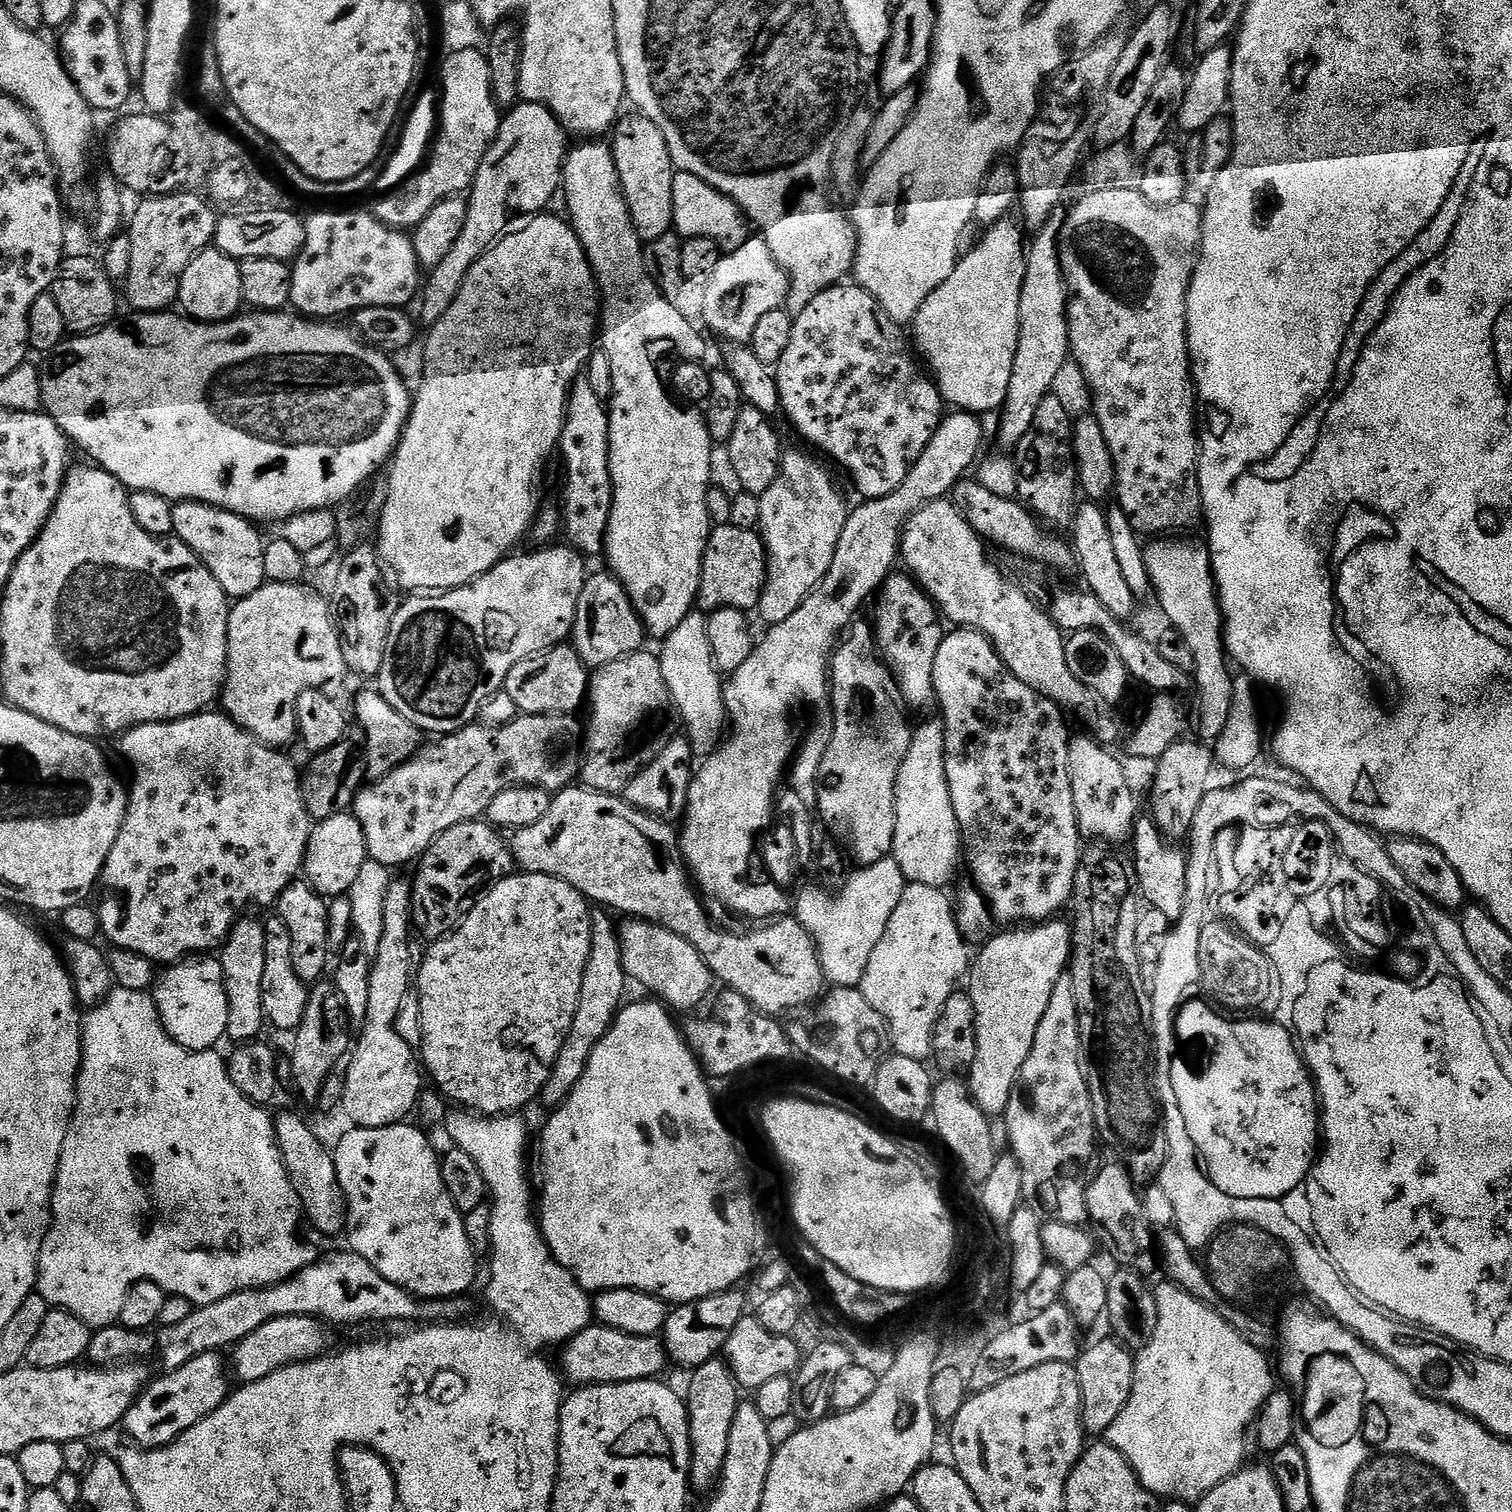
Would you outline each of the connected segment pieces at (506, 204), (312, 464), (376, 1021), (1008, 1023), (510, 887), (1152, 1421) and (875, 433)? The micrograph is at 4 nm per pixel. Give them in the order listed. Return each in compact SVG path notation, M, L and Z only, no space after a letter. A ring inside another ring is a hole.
M516 104L501 119L496 141L478 166L476 180L467 197L468 217L458 242L454 242L450 254L438 262L438 266L427 273L422 288L420 316L428 326L437 324L450 310L452 299L460 293L466 274L501 236L509 231L512 216L531 217L540 214L552 200L552 195L562 188L564 170L564 148L566 133L558 118L544 104ZM424 296L424 301L423 300Z
M171 311L132 314L125 324L113 322L96 332L73 335L59 344L51 353L49 360L52 361L40 368L43 411L54 418L77 449L80 447L92 459L89 461L93 465L117 476L125 488L132 492L153 492L173 502L207 504L209 508L221 508L261 525L276 526L303 512L332 510L344 504L360 492L364 483L363 488L372 480L371 476L383 464L385 467L391 461L412 414L413 397L410 388L408 392L400 381L395 366L388 361L391 359L379 348L369 346L351 331L335 328L332 325L335 323L309 322L299 314L288 316L287 311L240 314L222 324L202 324L172 315Z
M397 875L390 882L390 886L386 890L386 903L382 906L382 942L378 942L378 950L371 957L372 969L370 970L370 998L366 998L366 1022L359 1029L358 1039L355 1041L354 1047L350 1052L350 1059L347 1061L348 1072L343 1073L344 1077L344 1102L342 1105L342 1112L352 1119L351 1123L358 1128L381 1128L382 1126L390 1126L391 1124L398 1124L409 1119L408 1116L412 1112L412 1107L420 1100L420 1072L422 1076L422 1068L418 1063L417 1053L414 1051L413 1045L406 1043L404 1039L398 1034L396 1029L396 1019L398 1014L405 1011L406 1005L404 1004L408 1000L408 992L410 996L410 981L414 976L414 960L412 964L412 936L414 937L414 929L412 926L412 882L406 875Z
M1053 918L1031 926L1016 926L1011 930L1000 930L983 945L980 953L975 953L966 977L966 991L974 1002L976 1015L976 1053L966 1072L966 1083L972 1092L972 1100L989 1118L999 1117L1010 1102L1010 1094L1016 1085L1022 1062L1034 1046L1034 1033L1046 1006L1050 1003L1050 994L1058 986L1058 978L1065 975L1072 954L1072 925L1064 918Z
M521 871L493 886L468 911L468 915L461 920L460 925L453 932L440 937L429 947L432 949L425 954L421 964L419 961L418 971L414 976L414 992L415 995L416 992L420 995L418 1011L422 1014L422 1038L418 1045L418 1052L427 1075L428 1072L432 1075L432 1080L440 1087L441 1094L445 1096L441 1097L445 1101L481 1116L506 1116L519 1113L521 1111L519 1108L526 1107L532 1099L535 1101L539 1097L544 1089L546 1078L550 1078L550 1070L562 1050L564 1039L567 1038L570 1026L574 1022L574 1014L578 1010L578 998L582 994L582 974L586 970L592 945L592 913L589 900L578 890L574 890L570 882L562 882L562 878L554 878L546 874Z
M1164 1280L1162 1282L1158 1286L1155 1285L1154 1288L1157 1302L1157 1328L1154 1330L1153 1336L1149 1338L1148 1344L1139 1349L1138 1355L1135 1357L1134 1386L1130 1390L1130 1398L1122 1410L1122 1414L1118 1414L1118 1418L1114 1418L1114 1426L1108 1428L1106 1442L1110 1446L1114 1446L1114 1450L1118 1450L1122 1454L1122 1458L1126 1458L1126 1462L1130 1462L1130 1466L1136 1472L1142 1486L1146 1490L1150 1490L1153 1496L1157 1498L1168 1496L1164 1498L1179 1498L1184 1502L1199 1502L1207 1492L1214 1490L1214 1486L1226 1482L1235 1472L1239 1472L1245 1463L1244 1435L1246 1435L1248 1428L1253 1425L1258 1409L1264 1405L1266 1398L1270 1398L1270 1394L1277 1387L1277 1377L1274 1375L1273 1365L1272 1368L1268 1365L1269 1357L1254 1346L1250 1346L1246 1342L1246 1338L1242 1338L1242 1334L1238 1334L1238 1330L1234 1330L1234 1326L1230 1326L1230 1322L1226 1322L1226 1318L1219 1316L1213 1308L1207 1308L1204 1303L1198 1302L1192 1295L1186 1294L1171 1281Z
M841 282L835 284L833 288L827 288L822 294L818 294L818 298L814 298L814 302L810 302L810 306L799 309L795 313L790 330L790 343L782 353L780 361L774 366L782 416L785 416L796 427L796 432L802 439L809 440L818 451L825 452L838 467L848 471L849 478L856 483L856 488L861 492L864 500L877 500L898 490L898 486L902 486L906 474L910 474L914 462L918 462L920 455L928 448L930 438L934 438L934 430L938 430L940 421L946 415L946 405L940 397L940 390L936 387L935 379L929 378L925 369L918 363L917 357L910 347L909 337L907 340L904 332L905 329L888 317L886 310L882 310L879 302L866 289L855 282Z

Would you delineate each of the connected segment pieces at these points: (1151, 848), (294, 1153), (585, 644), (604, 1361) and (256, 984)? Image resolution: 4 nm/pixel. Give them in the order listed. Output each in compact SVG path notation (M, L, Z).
M1152 818L1137 819L1130 841L1131 859L1134 861L1134 880L1138 885L1139 895L1143 903L1161 912L1169 922L1180 919L1186 902L1186 886L1188 885L1188 856L1175 843L1165 839L1163 833L1156 828Z
M296 1112L275 1113L276 1141L280 1147L280 1153L284 1159L284 1165L288 1171L290 1182L300 1199L303 1215L312 1223L316 1232L324 1236L336 1236L346 1228L346 1205L344 1203L344 1191L338 1182L338 1170L336 1169L336 1157L326 1145L320 1141L320 1136L304 1124L304 1120Z
M604 572L597 576L589 575L585 579L582 594L578 594L578 610L570 637L571 647L575 648L578 658L589 670L618 662L618 658L633 656L645 647L644 640L646 641L644 623L636 613L628 592L615 576Z
M595 1322L583 1328L574 1338L570 1338L568 1343L563 1345L562 1352L564 1352L562 1376L567 1383L569 1380L572 1386L654 1380L661 1375L659 1372L670 1364L668 1353L664 1350L663 1339L659 1335L626 1334Z
M241 918L230 930L228 939L224 941L218 952L218 959L222 966L222 978L224 979L224 993L230 1010L230 1018L226 1018L226 1036L233 1045L250 1044L261 1039L260 1031L266 1028L264 1019L264 1007L262 1006L262 973L266 970L266 934L267 927L256 920Z

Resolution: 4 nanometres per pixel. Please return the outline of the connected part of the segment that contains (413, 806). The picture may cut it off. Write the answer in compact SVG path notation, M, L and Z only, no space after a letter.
M557 714L555 716L529 716L517 718L510 724L504 724L501 728L486 728L479 723L469 724L467 728L462 728L458 732L445 735L437 744L425 747L416 753L411 760L405 764L399 764L390 774L386 774L380 780L373 780L356 796L352 808L350 804L351 815L356 817L356 821L361 826L361 832L365 838L365 844L368 847L368 859L378 862L382 866L386 866L390 870L400 870L403 864L411 865L413 862L419 861L420 857L427 852L430 845L446 830L450 830L459 824L465 824L468 820L474 820L483 817L488 811L490 802L494 802L494 794L498 794L503 788L509 786L523 786L526 788L545 788L546 791L553 794L569 787L579 777L582 767L582 724L576 721L577 717L572 714Z

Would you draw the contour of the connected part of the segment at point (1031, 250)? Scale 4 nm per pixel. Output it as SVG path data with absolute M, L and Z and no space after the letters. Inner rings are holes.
M1056 210L1052 213L1047 221L1040 229L1035 233L1036 236L1026 248L1026 274L1024 275L1024 281L1022 282L1022 294L1020 295L1020 301L1018 302L1018 322L1020 323L1020 333L1018 334L1018 350L1014 354L1014 370L1010 370L1010 386L1006 390L1006 398L1004 399L1004 407L999 409L998 417L1000 416L1000 440L1008 446L1014 446L1022 439L1025 434L1030 430L1030 422L1034 422L1034 414L1038 411L1038 406L1042 406L1042 398L1046 398L1053 391L1052 388L1056 384L1056 379L1060 376L1060 371L1064 368L1064 363L1069 363L1070 349L1068 347L1068 287L1064 285L1064 275L1060 269L1060 231L1064 225L1065 213L1060 210Z

